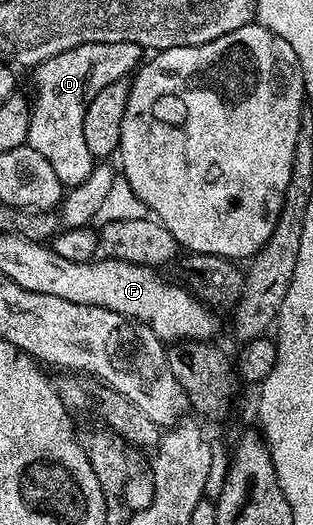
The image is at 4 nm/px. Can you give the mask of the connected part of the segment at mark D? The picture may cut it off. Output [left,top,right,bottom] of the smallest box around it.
[27,42,142,186]

